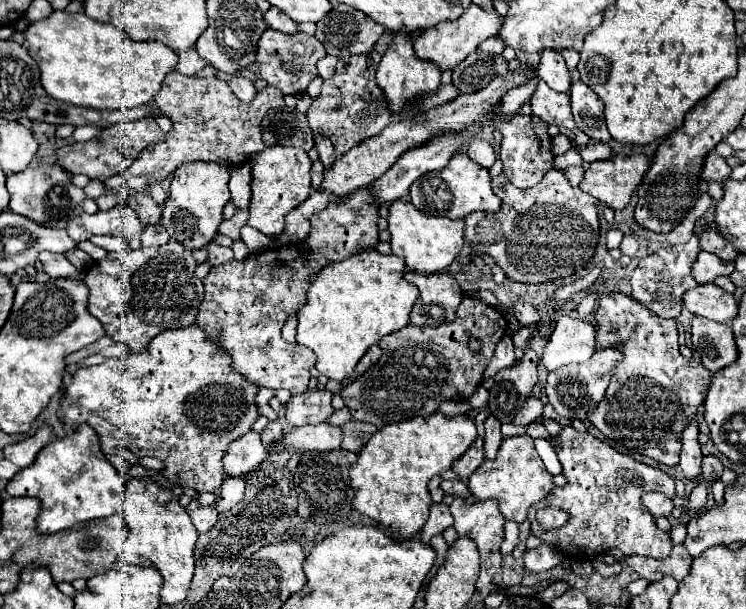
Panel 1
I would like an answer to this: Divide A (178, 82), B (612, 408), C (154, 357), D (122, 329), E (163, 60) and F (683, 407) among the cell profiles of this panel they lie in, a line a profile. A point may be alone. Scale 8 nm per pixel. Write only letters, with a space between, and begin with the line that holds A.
A
B F
C
D
E

